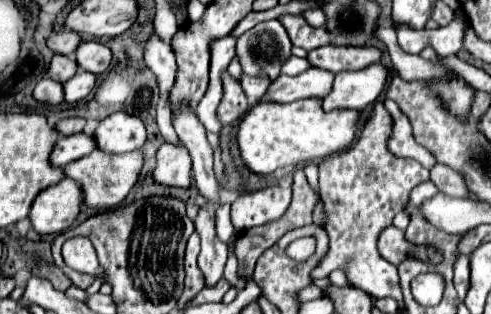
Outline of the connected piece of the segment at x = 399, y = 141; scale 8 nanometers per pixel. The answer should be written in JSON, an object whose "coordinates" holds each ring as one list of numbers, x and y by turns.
{"coordinates":[[385,102,385,108,391,112,391,116,395,120,395,128,393,128,393,134,391,134,391,140,389,140,391,152,395,156,413,158,419,164,423,164,427,170,431,170,437,164,437,160,427,148,423,148,421,144,415,142,407,116,403,116,403,112,399,112,399,106,395,102]]}

